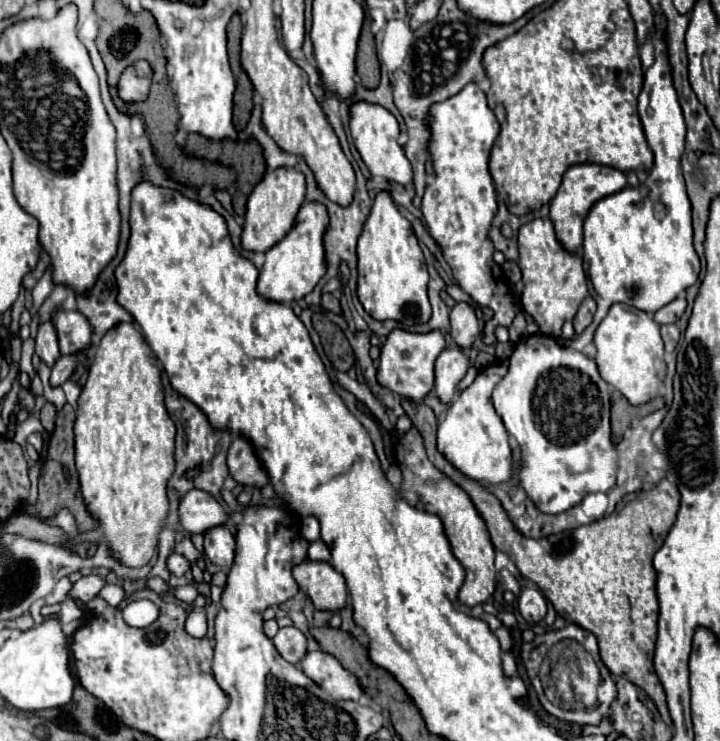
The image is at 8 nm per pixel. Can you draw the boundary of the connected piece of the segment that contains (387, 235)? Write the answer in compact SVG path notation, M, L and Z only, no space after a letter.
M379 191L363 233L357 241L357 297L365 311L377 319L395 319L405 325L425 323L431 317L427 286L429 273L411 223L399 213L391 191Z

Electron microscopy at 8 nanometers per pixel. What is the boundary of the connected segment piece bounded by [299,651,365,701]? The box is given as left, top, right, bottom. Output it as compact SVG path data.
M325 651L307 653L299 667L333 699L359 701L361 695L365 693L363 687L359 687L359 679L355 679L351 671L347 671L333 655L327 655Z

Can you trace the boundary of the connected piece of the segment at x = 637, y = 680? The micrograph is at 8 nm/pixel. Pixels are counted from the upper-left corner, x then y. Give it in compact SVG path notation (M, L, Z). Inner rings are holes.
M411 401L405 407L405 413L423 435L431 463L435 463L439 471L443 471L461 489L465 489L475 503L479 515L487 523L495 549L505 551L507 545L511 557L515 557L519 573L525 579L533 581L545 593L555 611L567 623L573 621L579 627L591 631L599 641L599 653L605 667L613 675L625 677L627 681L645 689L653 699L661 719L671 725L665 693L653 669L659 603L655 595L655 569L651 565L651 559L663 545L663 539L675 521L679 509L677 485L669 479L661 479L653 489L637 491L625 497L617 505L619 511L613 511L599 521L543 539L531 539L515 531L515 525L511 523L507 511L503 511L503 505L499 503L499 499L495 499L495 495L491 495L491 491L465 477L459 469L447 463L447 459L443 459L443 455L435 447L437 419L433 409L425 403Z

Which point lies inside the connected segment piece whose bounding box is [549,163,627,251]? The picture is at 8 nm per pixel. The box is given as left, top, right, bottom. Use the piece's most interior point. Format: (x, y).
(584, 184)

